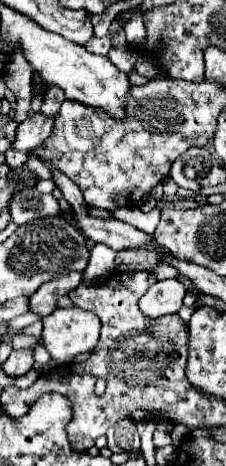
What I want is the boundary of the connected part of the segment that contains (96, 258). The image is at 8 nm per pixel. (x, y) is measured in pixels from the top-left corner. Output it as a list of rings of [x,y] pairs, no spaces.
[[[96,244],[92,248],[92,254],[90,254],[88,266],[84,270],[82,282],[86,282],[86,280],[88,282],[102,282],[102,280],[110,278],[116,270],[114,258],[116,258],[116,252],[112,248],[108,248],[106,244]]]

